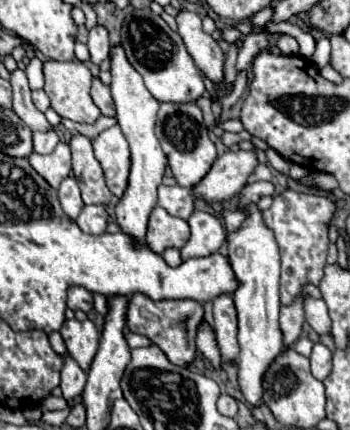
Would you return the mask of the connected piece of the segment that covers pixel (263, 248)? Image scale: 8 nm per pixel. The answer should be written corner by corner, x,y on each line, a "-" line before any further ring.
257,205
247,207
247,221
239,231
227,235
229,263
233,267
239,287
233,293
237,319
239,319
239,357
237,357
237,379
245,401
253,407
263,405
263,375
265,369
277,359
283,345
279,329
279,249
273,233
265,227

